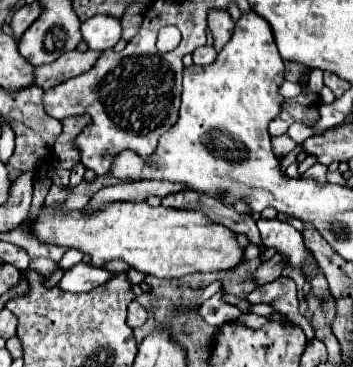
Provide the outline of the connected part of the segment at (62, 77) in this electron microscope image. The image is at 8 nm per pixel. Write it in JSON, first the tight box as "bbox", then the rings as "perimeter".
{"bbox":[35,49,101,91],"perimeter":[[[91,49],[85,53],[81,53],[81,51],[63,53],[57,61],[35,67],[35,85],[43,87],[47,91],[71,77],[77,77],[77,75],[89,71],[95,65],[97,57],[101,57],[101,53],[91,51]]]}

